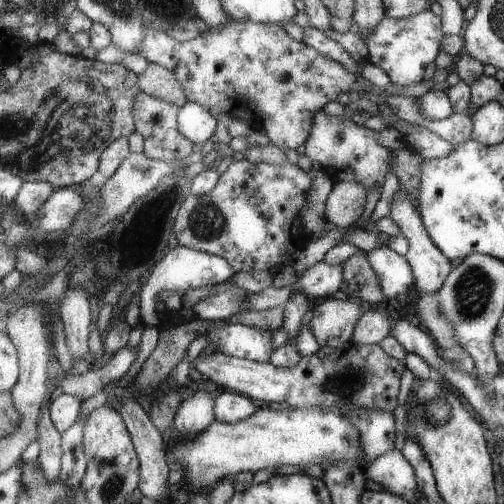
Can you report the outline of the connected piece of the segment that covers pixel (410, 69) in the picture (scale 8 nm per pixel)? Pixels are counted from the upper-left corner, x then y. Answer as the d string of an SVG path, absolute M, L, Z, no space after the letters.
M429 9L399 19L384 16L375 26L373 34L361 38L368 51L367 63L379 66L393 84L415 86L415 84L433 82L435 76L433 58L444 38L441 28L440 16L435 16Z

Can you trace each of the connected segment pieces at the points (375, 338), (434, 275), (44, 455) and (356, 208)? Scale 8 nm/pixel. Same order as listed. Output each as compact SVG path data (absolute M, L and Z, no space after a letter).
M369 310L359 318L350 341L359 345L377 345L388 336L392 322L387 313Z
M398 187L391 198L391 207L387 216L399 227L401 235L409 243L409 249L404 258L413 268L416 291L433 295L436 291L439 291L447 274L451 271L450 262L433 245L433 242L431 242L423 229L417 208L412 206L412 203L408 200L408 195Z
M49 403L42 410L40 420L38 421L38 434L40 438L40 455L38 462L43 466L44 474L47 474L48 481L54 484L61 480L62 457L64 449L62 448L62 433L57 429L52 420L52 413Z
M335 182L324 205L328 225L336 228L353 226L363 212L366 192L358 183Z

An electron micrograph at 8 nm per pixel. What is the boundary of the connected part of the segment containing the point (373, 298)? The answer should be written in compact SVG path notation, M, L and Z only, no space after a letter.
M362 251L349 256L342 266L342 285L338 291L346 297L361 299L369 304L376 304L383 296L374 271Z

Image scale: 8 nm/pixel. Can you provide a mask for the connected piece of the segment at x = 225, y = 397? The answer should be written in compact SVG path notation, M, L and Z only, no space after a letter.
M223 392L214 400L214 419L232 424L256 412L254 402L237 392Z

